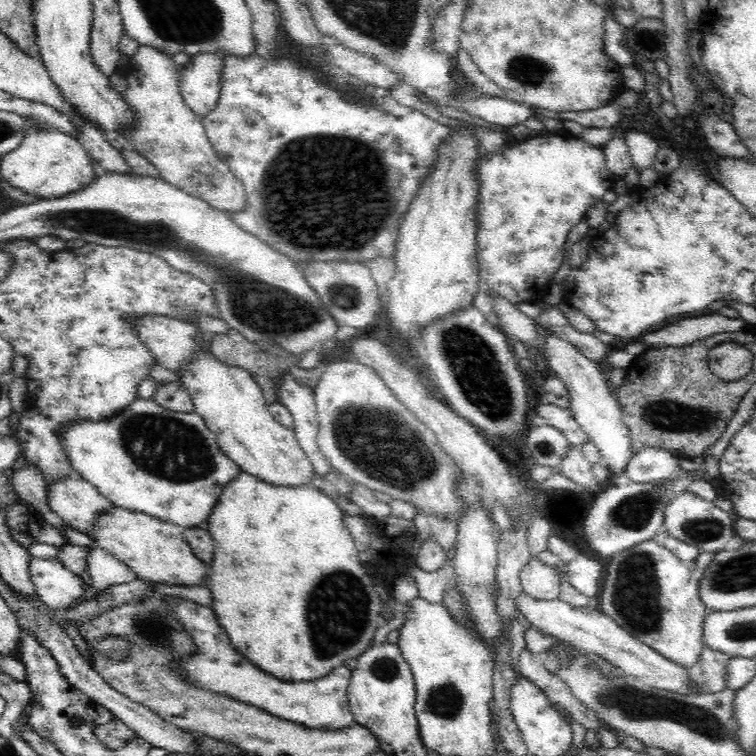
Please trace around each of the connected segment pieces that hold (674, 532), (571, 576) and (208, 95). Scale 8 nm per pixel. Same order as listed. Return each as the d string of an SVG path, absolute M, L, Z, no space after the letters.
M685 490L684 493L678 494L669 506L666 506L663 529L670 537L696 546L700 552L718 552L722 551L736 534L735 521L732 512L724 512L713 502L703 500Z
M579 554L574 560L573 569L567 573L567 578L580 594L596 596L600 590L600 576L605 571L606 567L600 558Z
M201 53L192 57L192 63L181 71L181 95L198 117L205 117L214 110L220 98L224 58L226 56L218 53Z

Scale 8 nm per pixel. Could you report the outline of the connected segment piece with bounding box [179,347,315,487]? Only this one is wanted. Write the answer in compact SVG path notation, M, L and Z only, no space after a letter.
M204 347L191 358L187 365L183 366L179 372L179 380L192 397L195 413L204 419L205 425L216 435L222 452L233 460L242 471L274 486L312 485L312 478L315 474L312 461L298 442L295 430L282 426L270 414L269 404L250 371L220 362L210 350Z

